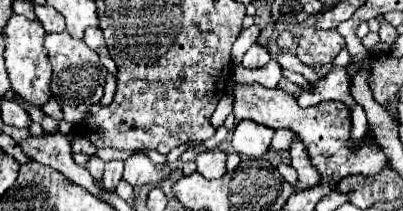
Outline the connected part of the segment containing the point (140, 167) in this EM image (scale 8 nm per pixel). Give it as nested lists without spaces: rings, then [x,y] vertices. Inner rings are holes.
[[[133,153],[127,161],[125,161],[125,173],[123,173],[123,179],[127,183],[131,183],[133,187],[135,185],[155,185],[163,179],[169,177],[169,167],[159,167],[155,165],[145,153]]]

